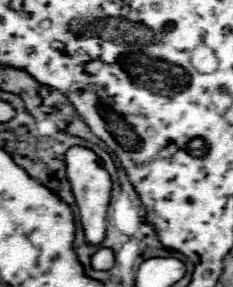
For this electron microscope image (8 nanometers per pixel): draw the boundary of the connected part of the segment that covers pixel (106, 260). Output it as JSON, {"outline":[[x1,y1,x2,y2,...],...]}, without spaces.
{"outline":[[100,247,92,257,92,267,96,270,109,270,114,265,114,251,110,247]]}

